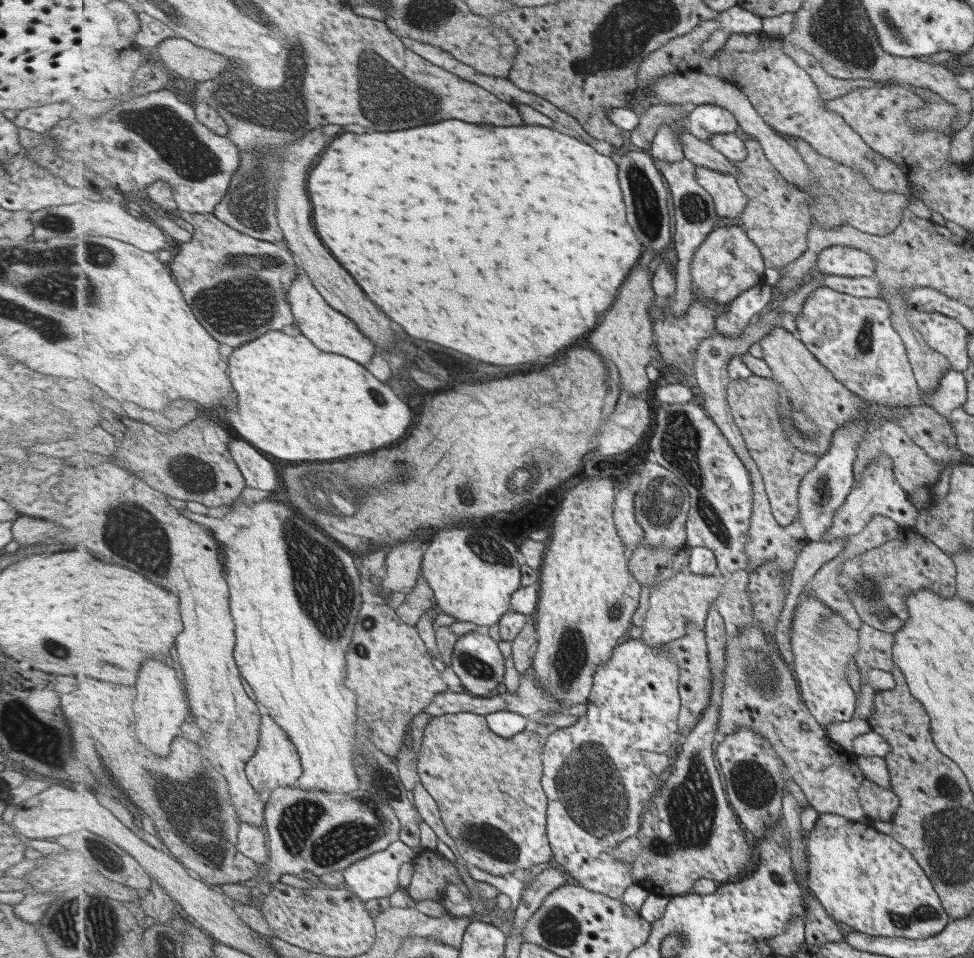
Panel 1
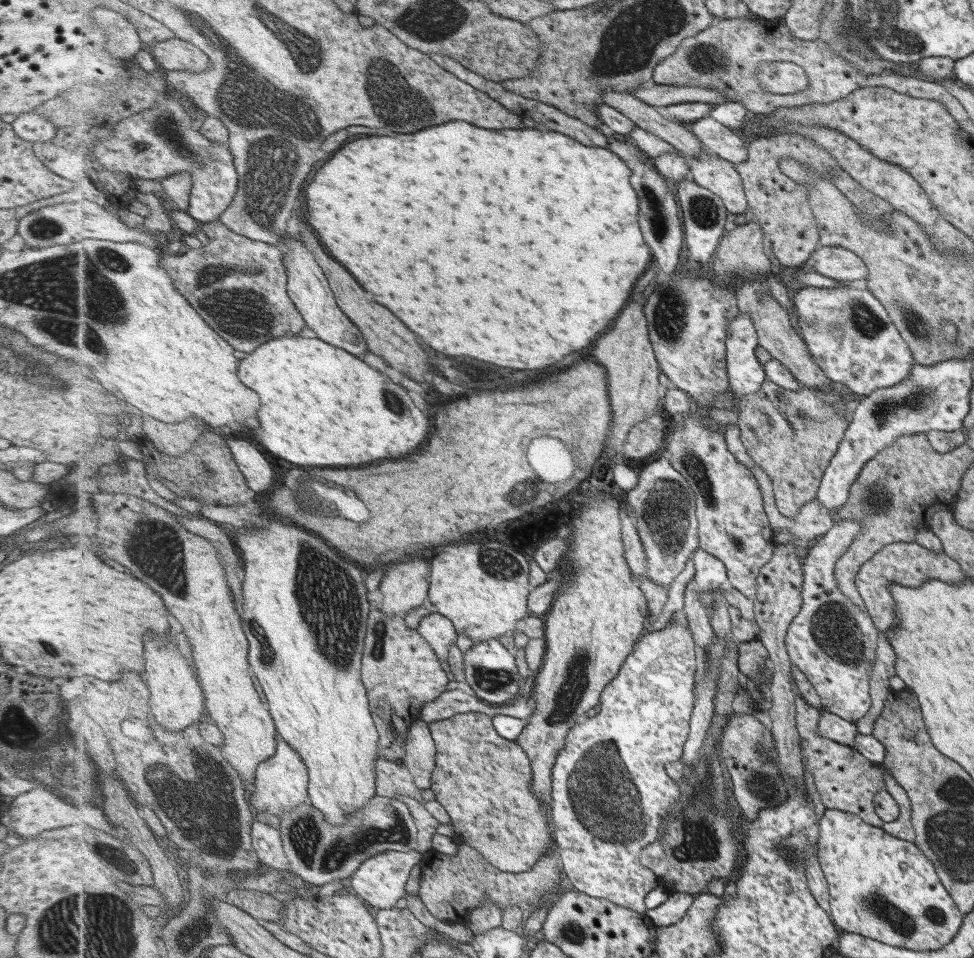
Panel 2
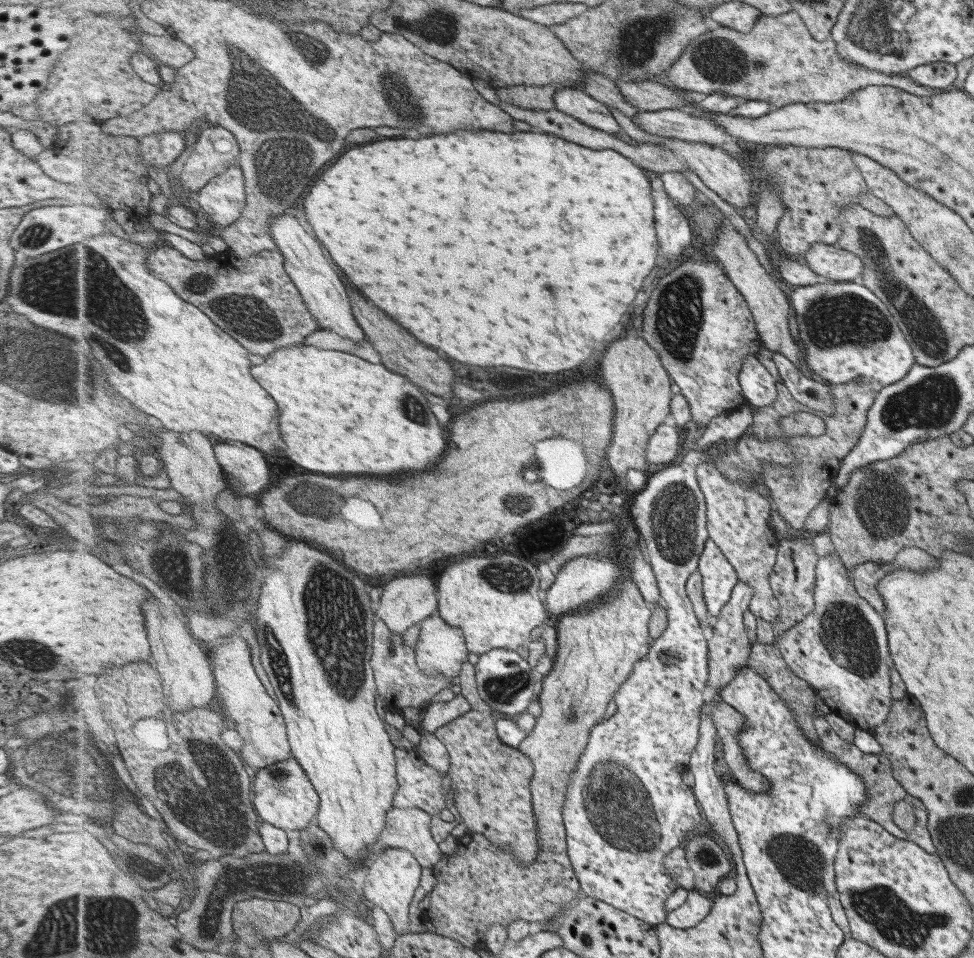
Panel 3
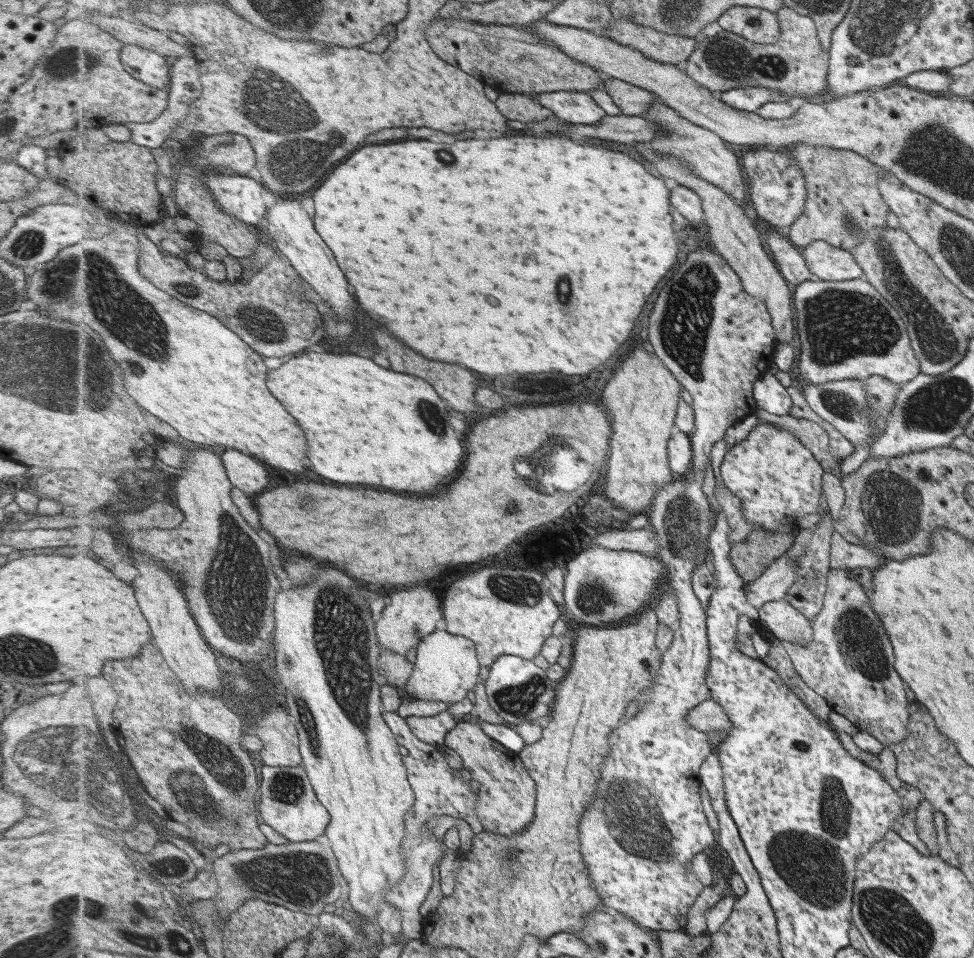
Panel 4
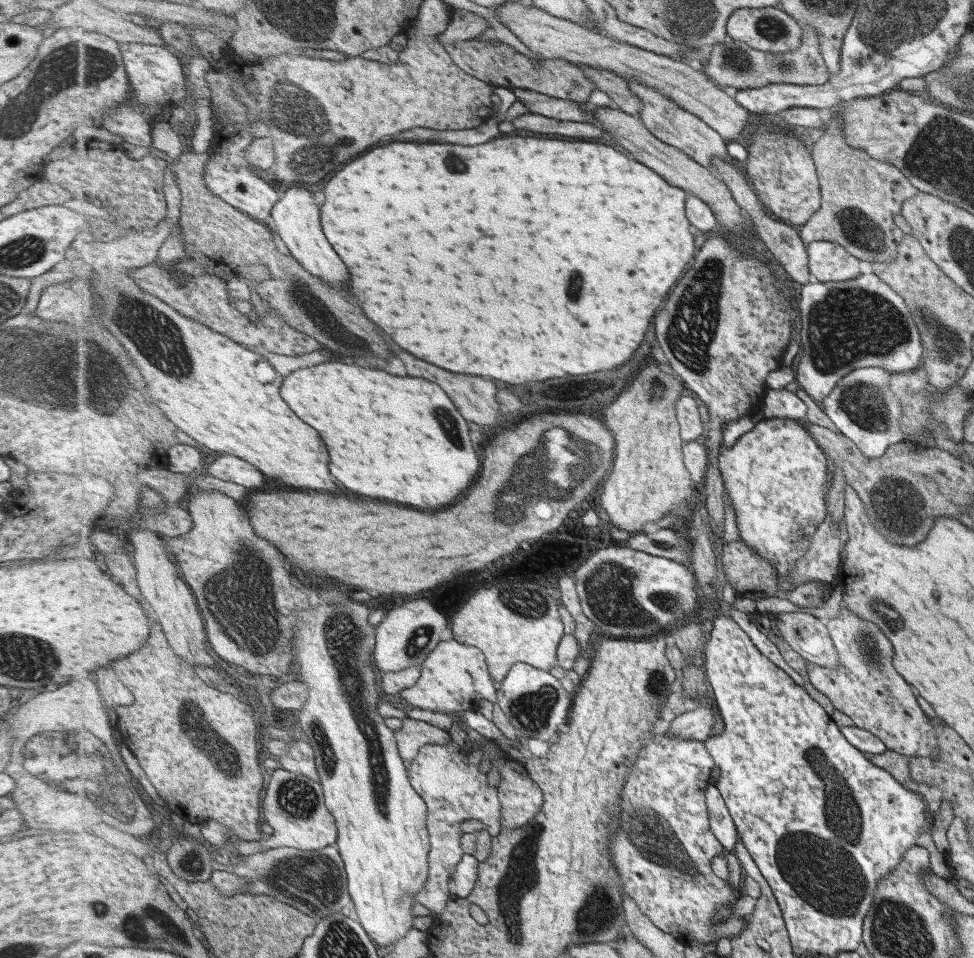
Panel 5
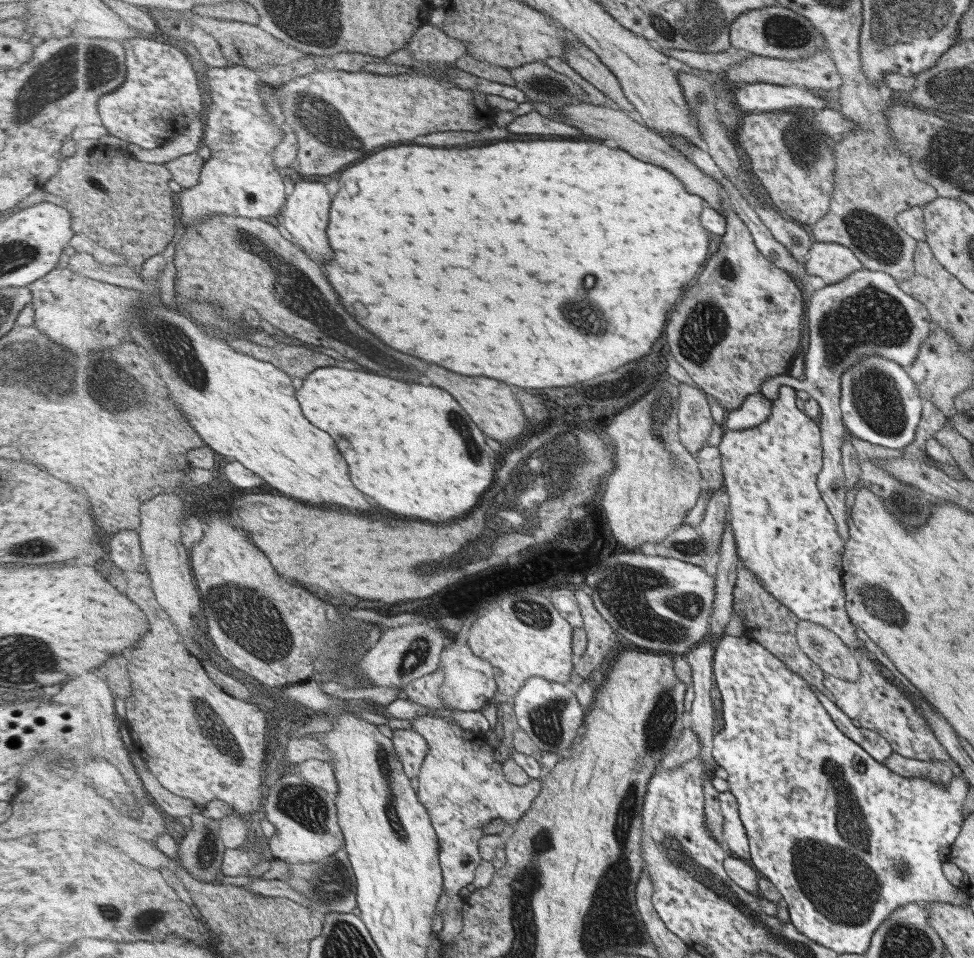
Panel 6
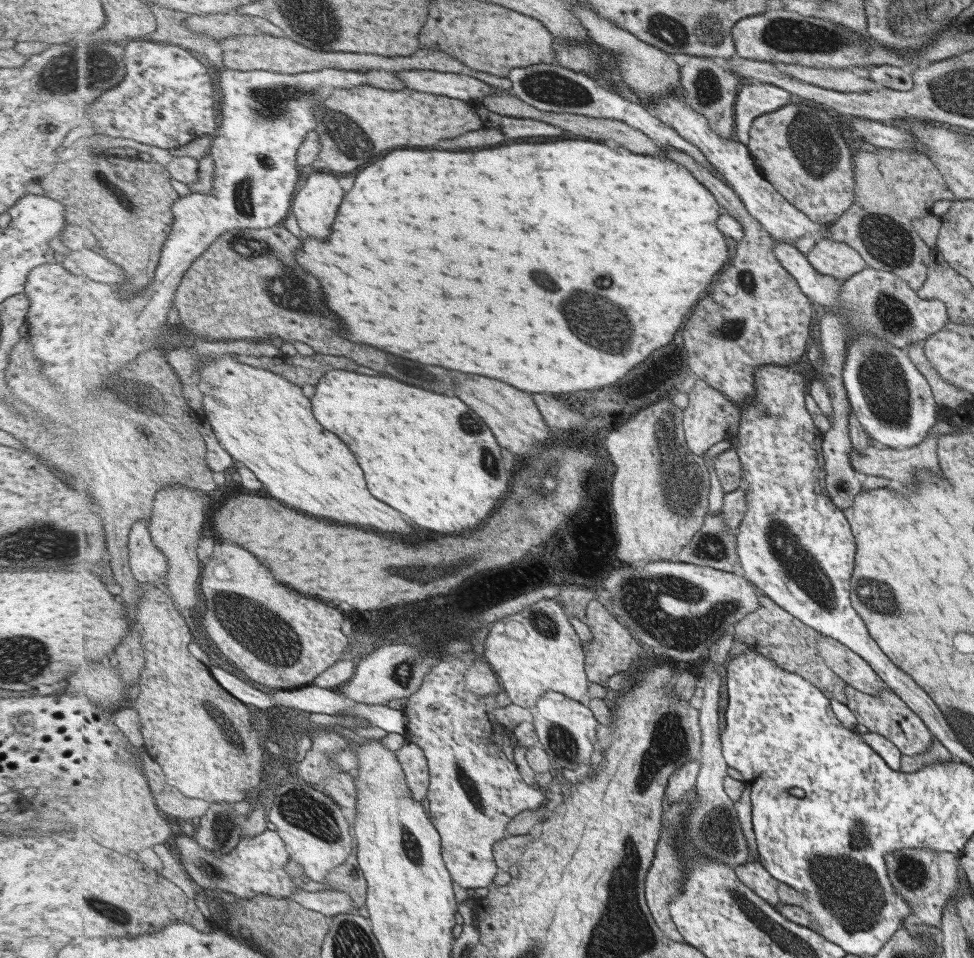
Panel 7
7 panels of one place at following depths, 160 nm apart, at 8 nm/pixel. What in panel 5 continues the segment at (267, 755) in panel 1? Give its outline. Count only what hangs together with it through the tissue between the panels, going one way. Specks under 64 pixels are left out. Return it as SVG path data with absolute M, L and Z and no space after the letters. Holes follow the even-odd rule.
M278 767L267 782L264 800L265 822L275 831L271 836L269 848L291 847L299 850L313 851L327 848L338 842L336 817L328 809L325 793L320 782L309 776L291 772Z

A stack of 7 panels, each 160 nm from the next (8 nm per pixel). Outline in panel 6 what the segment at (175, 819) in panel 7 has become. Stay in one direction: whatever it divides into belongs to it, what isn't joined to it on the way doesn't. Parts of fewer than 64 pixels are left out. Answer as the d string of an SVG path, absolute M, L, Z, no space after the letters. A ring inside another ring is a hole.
M134 750L133 754L131 754L131 758L133 758L135 764L139 766L137 774L144 784L144 788L147 791L146 794L150 795L162 807L164 813L169 813L176 817L191 817L194 814L201 814L201 811L204 809L203 806L199 806L190 798L183 798L164 788L161 782L159 782L148 769L143 768L143 770L141 770L143 760L141 759L139 750Z

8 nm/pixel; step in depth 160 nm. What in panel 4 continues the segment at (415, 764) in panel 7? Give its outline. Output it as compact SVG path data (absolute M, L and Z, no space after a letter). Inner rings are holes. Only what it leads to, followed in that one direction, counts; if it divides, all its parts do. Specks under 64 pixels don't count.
M447 710L436 716L427 716L427 718L409 716L406 719L417 738L436 746L444 746L449 731L458 725L457 719Z

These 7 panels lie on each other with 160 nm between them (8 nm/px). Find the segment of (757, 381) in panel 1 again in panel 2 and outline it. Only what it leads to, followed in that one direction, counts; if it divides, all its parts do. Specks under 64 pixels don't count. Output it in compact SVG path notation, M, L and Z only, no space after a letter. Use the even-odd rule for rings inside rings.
M767 380L762 382L755 394L740 397L742 409L738 425L741 429L741 443L746 453L769 477L776 509L783 516L795 516L805 503L816 498L820 476L828 466L830 458L839 450L839 444L844 439L844 431L848 428L853 413L849 408L851 397L834 389L827 392L803 387L799 390L789 390Z

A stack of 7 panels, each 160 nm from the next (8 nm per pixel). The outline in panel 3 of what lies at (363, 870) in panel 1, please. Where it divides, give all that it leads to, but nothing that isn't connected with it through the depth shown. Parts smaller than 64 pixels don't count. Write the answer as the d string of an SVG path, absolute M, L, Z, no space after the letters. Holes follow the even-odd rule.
M402 848L384 849L368 866L368 874L360 891L363 900L371 906L379 906L387 911L394 922L396 933L406 935L412 920L409 920L409 908L419 888L423 867L410 850Z

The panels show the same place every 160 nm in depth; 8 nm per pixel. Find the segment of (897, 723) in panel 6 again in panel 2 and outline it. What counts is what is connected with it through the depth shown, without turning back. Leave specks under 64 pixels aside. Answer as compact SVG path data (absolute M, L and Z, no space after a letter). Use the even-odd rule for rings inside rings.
M841 518L820 538L811 543L802 562L801 608L793 617L784 637L790 664L799 669L816 690L821 711L855 723L871 707L869 675L876 658L877 630L867 610L854 605L836 585L836 560L851 547L860 532L860 523Z

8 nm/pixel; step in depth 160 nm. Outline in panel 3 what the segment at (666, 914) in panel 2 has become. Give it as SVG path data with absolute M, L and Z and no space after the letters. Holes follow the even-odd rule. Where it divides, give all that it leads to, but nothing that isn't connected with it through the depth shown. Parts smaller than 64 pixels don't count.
M688 891L685 902L667 913L667 923L675 928L693 928L711 915L714 900L701 896L699 891Z

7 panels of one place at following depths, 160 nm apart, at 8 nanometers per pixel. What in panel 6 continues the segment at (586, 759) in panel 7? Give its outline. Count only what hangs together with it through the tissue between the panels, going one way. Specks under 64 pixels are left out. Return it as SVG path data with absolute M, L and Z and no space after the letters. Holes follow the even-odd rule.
M533 677L514 697L512 709L520 728L532 738L540 751L554 752L560 758L571 756L572 746L583 735L586 711L577 700L576 693L566 685Z

